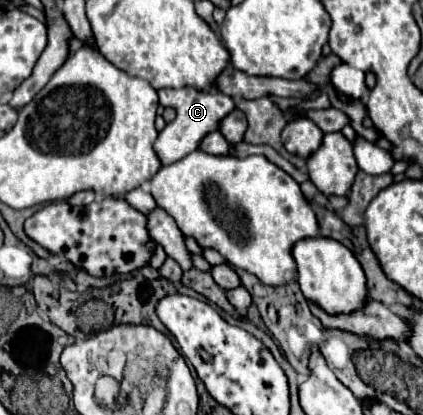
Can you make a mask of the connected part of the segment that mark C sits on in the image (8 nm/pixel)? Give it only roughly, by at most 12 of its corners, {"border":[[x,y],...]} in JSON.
{"border":[[161,88],[176,111],[155,142],[161,164],[197,150],[235,110],[233,98]]}

